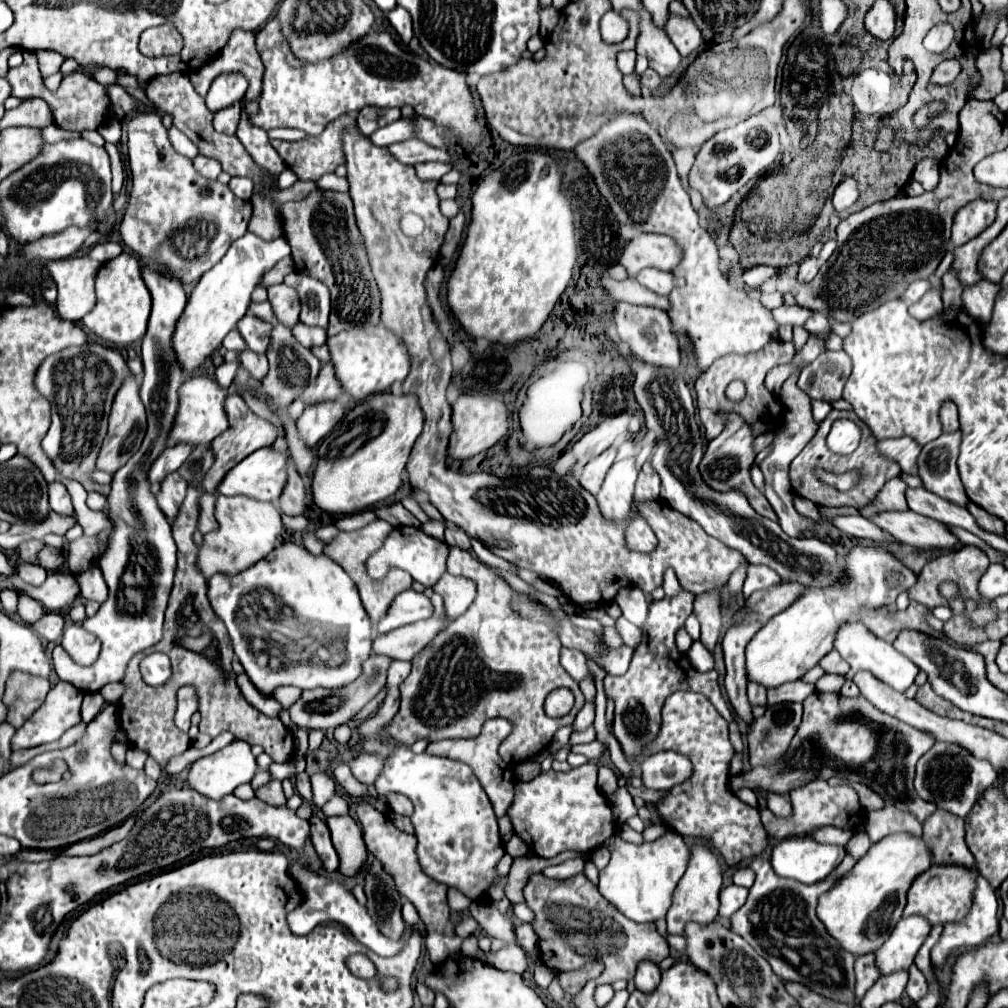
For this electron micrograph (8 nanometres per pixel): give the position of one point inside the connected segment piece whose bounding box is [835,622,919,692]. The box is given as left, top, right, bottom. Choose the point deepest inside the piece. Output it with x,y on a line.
864,651

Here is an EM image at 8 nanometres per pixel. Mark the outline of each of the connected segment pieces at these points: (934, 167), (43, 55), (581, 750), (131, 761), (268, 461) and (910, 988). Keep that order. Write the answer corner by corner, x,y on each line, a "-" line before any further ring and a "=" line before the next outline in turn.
925,158
923,162
917,164
917,168
913,172
913,178
917,182
921,182
925,190
933,190
937,186
937,182
939,182
939,164
935,160
=
39,50
37,58
39,58
39,68
41,68
43,78
47,78
53,72
57,72
59,66
63,64
63,60
65,60
65,56
61,56
57,52
51,52
51,50
=
595,740
594,742
587,744
574,745
571,751
574,753
582,754
588,759
599,758
605,750
607,750
608,745
606,743
=
133,746
127,750
127,764
129,764
131,768
143,770
145,760
147,760
147,754
145,754
143,750
137,750
137,748
133,748
=
259,448
231,468
217,490
225,496
245,494
257,500
277,502
287,484
287,462
289,456
283,452
=
913,964
911,968
909,968
909,984
907,984
907,988
905,988
905,992
907,992
907,996
913,1000
913,1002
919,1002
925,994
927,994
927,990
929,990
929,986
927,986
927,980
925,980
925,976
921,974
921,970

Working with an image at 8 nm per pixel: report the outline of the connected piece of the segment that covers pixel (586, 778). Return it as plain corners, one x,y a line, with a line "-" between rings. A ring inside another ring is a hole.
583,764
569,772
543,772
531,782
515,784
515,800
507,810
515,834
541,858
555,858
565,850
587,852
617,832
611,806
597,786
597,764

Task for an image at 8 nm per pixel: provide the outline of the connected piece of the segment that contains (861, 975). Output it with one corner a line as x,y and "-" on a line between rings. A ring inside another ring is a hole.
875,952
863,954
863,956
857,958
855,974
857,974
857,988
855,988
857,1000
855,1000
855,1004
859,1004
863,994
881,978
881,970
877,968
877,962
875,962

